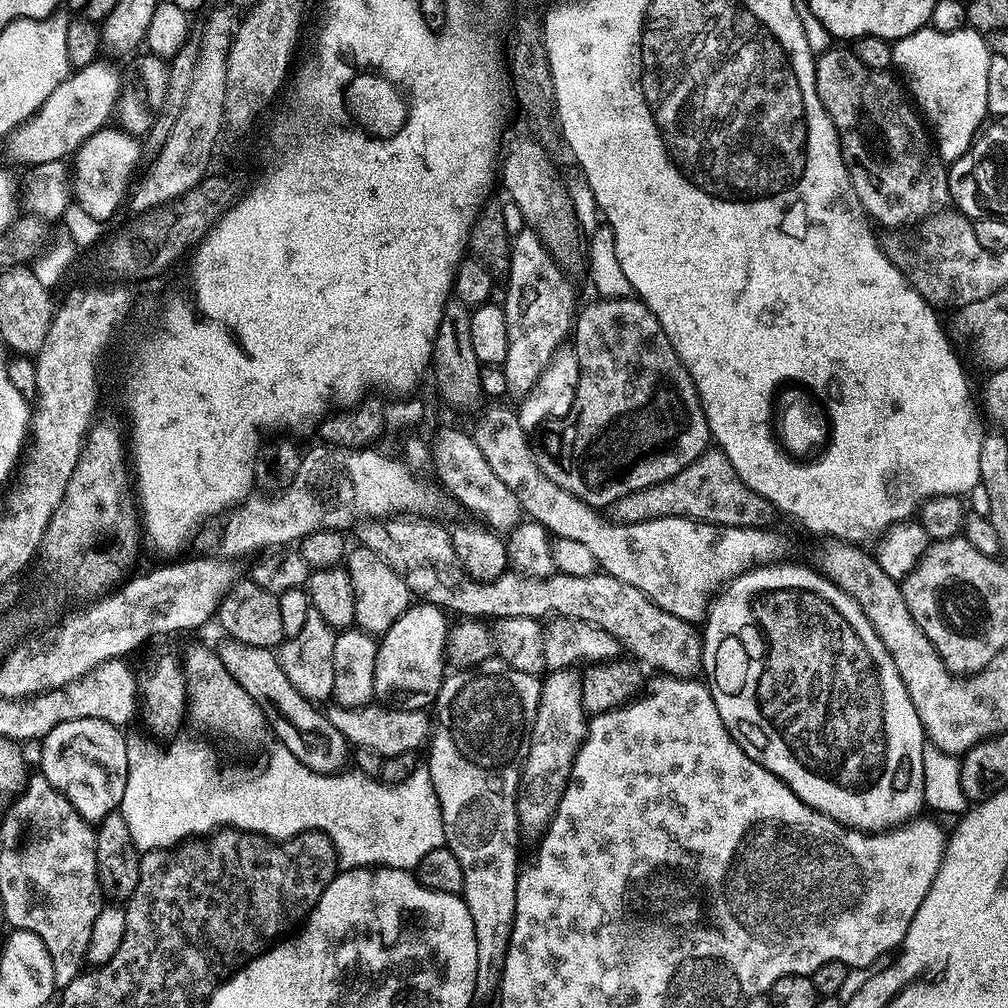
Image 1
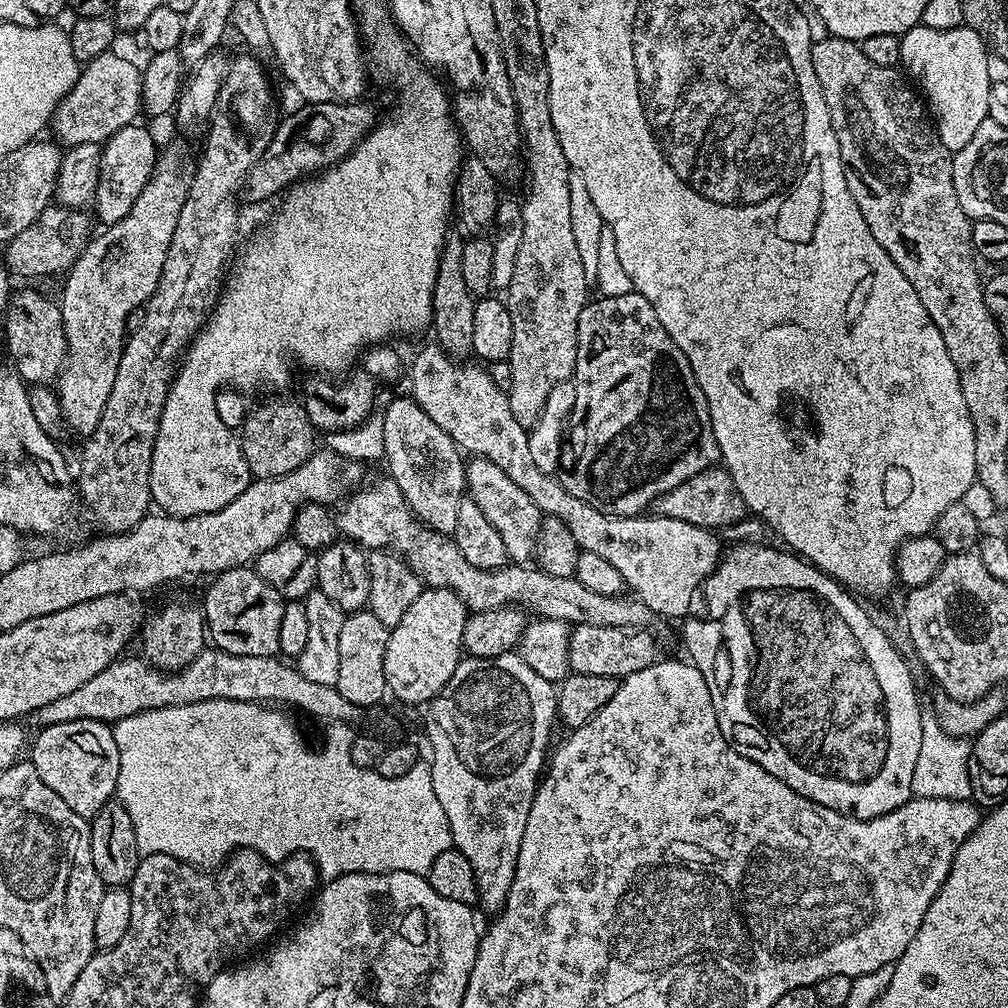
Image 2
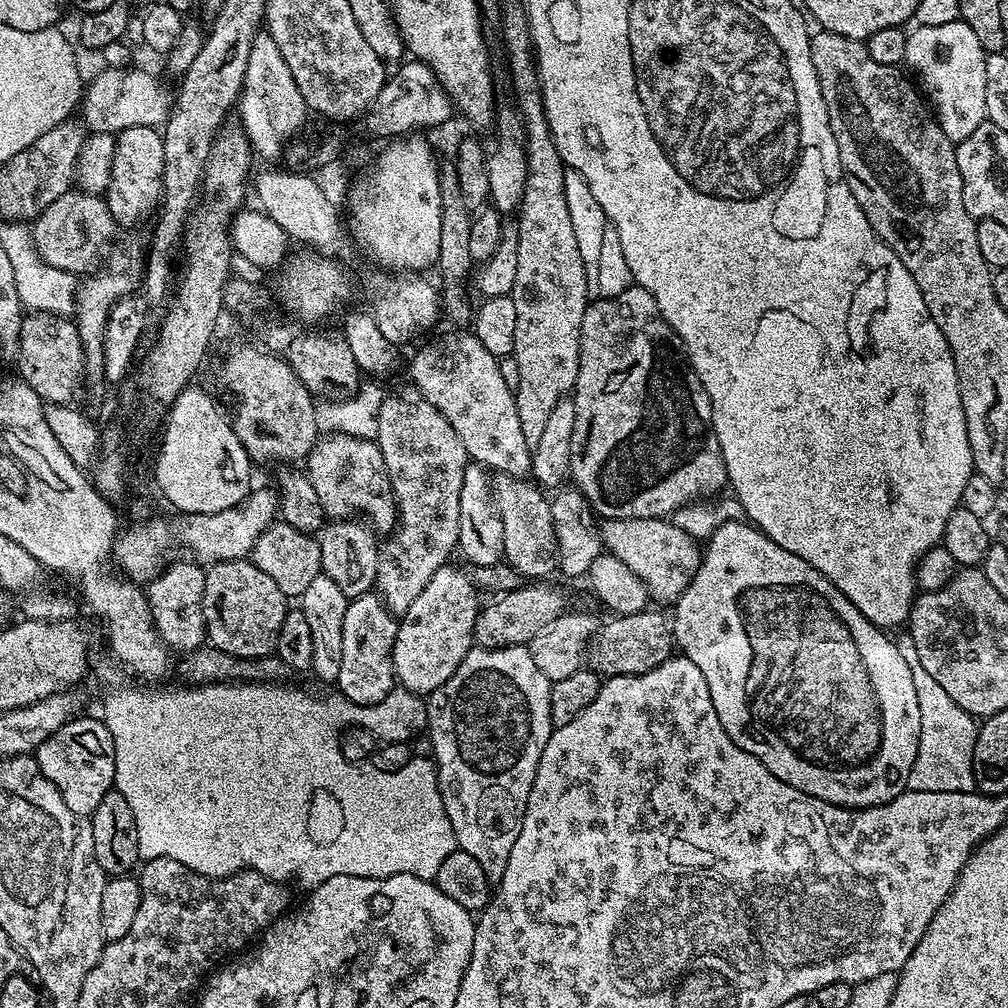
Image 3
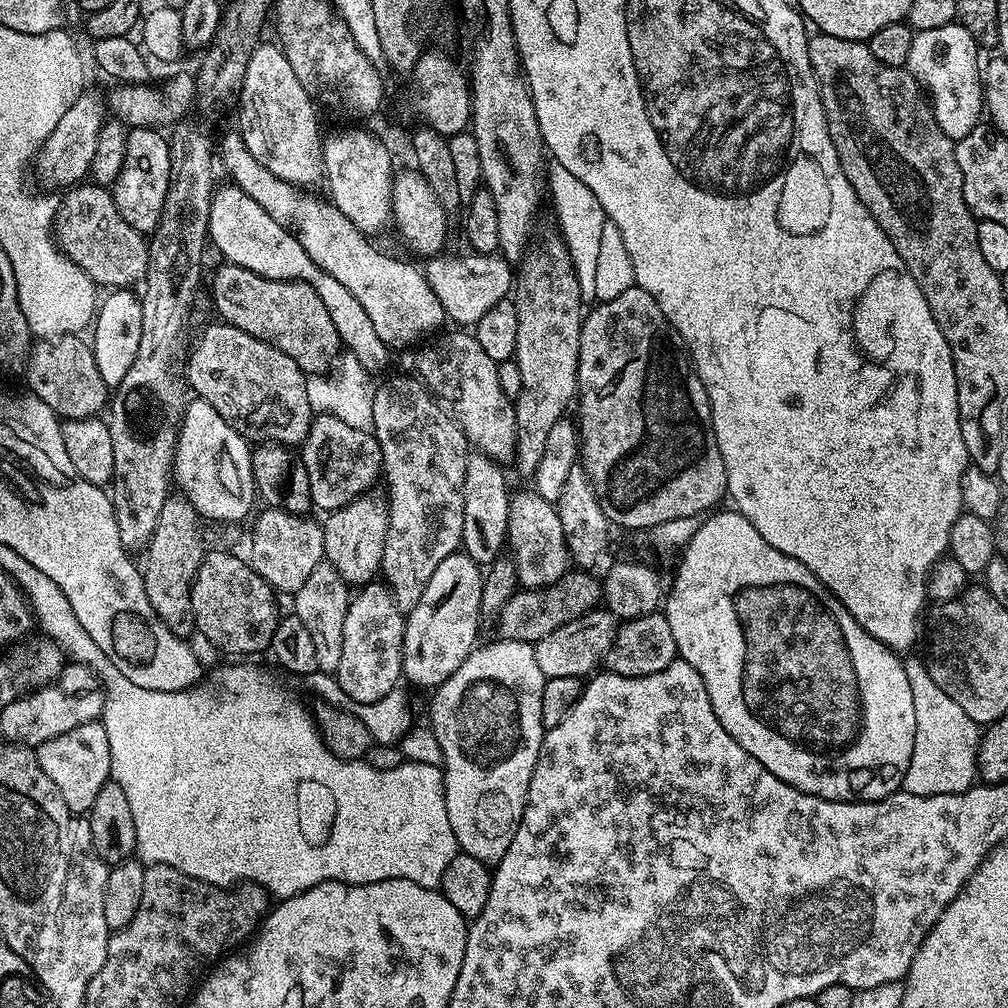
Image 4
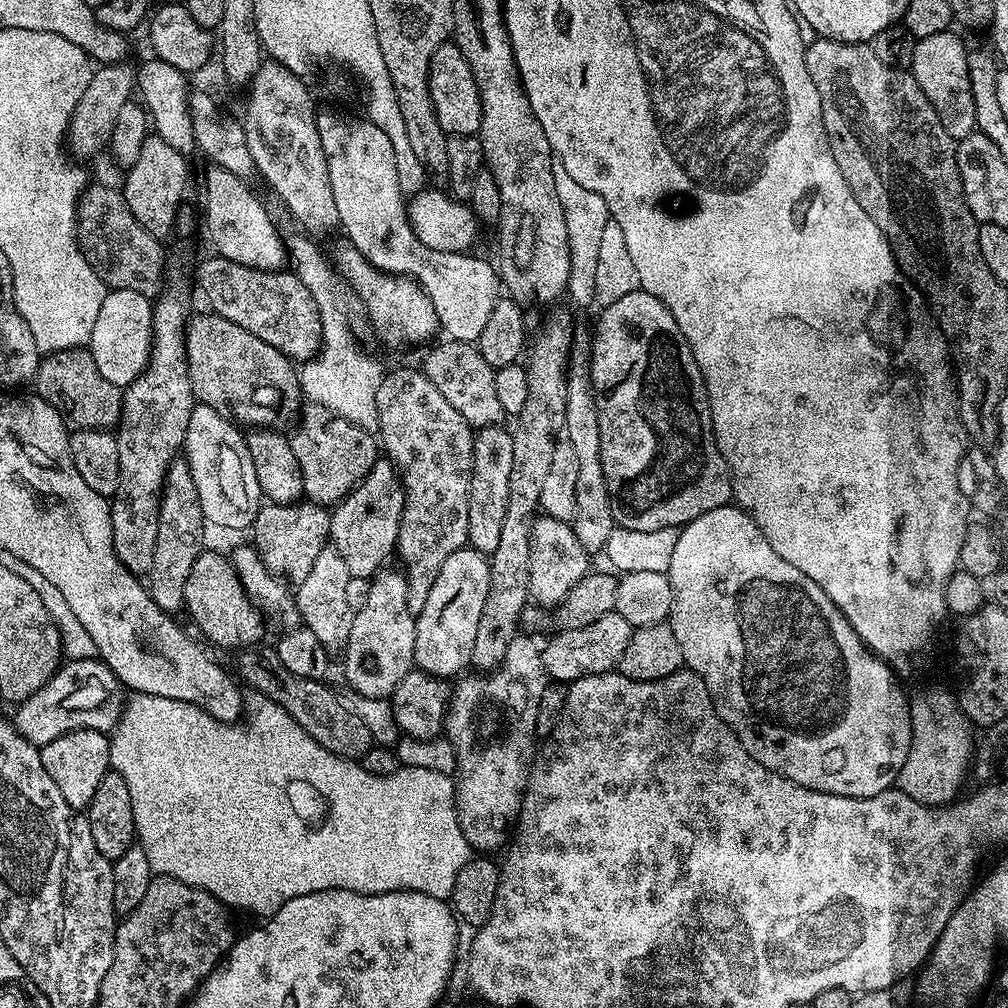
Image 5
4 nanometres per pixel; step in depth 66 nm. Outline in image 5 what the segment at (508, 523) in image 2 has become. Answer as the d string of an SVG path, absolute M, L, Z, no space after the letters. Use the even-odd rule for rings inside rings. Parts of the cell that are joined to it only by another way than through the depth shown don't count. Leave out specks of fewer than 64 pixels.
M537 515L530 530L530 560L528 562L528 595L537 605L555 609L574 590L590 570L590 554L578 542L571 523L566 520Z

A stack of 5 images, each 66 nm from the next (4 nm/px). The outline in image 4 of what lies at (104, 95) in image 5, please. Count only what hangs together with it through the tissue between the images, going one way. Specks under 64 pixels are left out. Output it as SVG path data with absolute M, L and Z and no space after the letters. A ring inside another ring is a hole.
M91 90L81 92L74 102L74 106L70 106L70 110L66 110L62 122L58 122L58 126L54 126L50 138L41 146L34 161L34 172L36 168L41 182L49 184L52 188L62 188L61 190L68 190L79 185L91 173L94 154L100 145L100 137L105 123L105 97L99 96L98 93L91 92Z

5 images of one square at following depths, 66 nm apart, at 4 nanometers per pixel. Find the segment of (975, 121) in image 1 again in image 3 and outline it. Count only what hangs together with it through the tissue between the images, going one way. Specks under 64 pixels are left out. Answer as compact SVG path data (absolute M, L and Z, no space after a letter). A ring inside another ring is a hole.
M961 19L945 22L942 26L916 26L913 29L908 32L904 64L920 75L919 83L922 88L924 83L923 91L934 109L936 121L942 126L942 134L953 142L970 138L978 126L986 123L986 53L982 42L978 42L974 30L970 30Z

